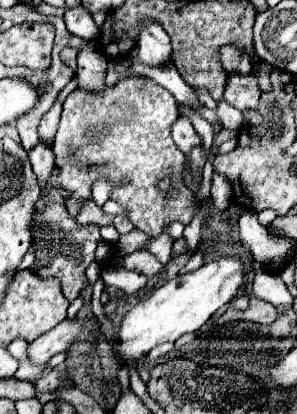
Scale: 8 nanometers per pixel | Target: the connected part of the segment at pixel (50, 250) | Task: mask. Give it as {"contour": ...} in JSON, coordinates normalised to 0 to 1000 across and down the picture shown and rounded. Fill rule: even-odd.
{"contour":[[[165,490],[118,519],[118,635],[104,650],[118,659],[138,659],[138,669],[185,664],[205,679],[212,713],[246,727],[273,698],[293,688],[286,650],[306,630],[320,630],[320,597],[340,582],[333,548],[327,543],[259,543],[253,529],[232,524],[219,495],[205,490]]]}

